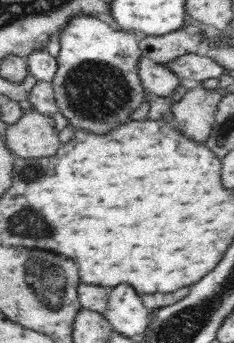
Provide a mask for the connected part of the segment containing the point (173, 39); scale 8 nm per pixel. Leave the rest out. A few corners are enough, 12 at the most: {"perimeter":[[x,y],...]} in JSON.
{"perimeter":[[185,30],[148,36],[142,55],[166,66],[177,57],[196,54],[202,33]]}

